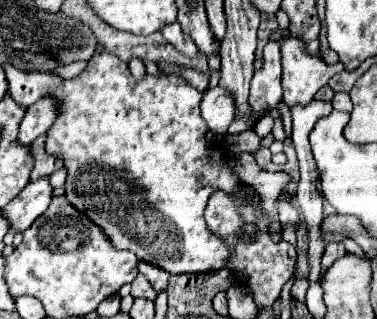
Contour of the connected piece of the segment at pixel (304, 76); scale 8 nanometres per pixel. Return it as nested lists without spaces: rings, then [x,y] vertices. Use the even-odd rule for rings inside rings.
[[[289,38],[281,42],[283,56],[283,102],[287,106],[309,104],[315,92],[327,84],[327,80],[344,70],[338,62],[325,64],[317,56],[311,56],[303,50],[303,42]]]

